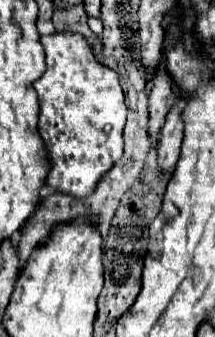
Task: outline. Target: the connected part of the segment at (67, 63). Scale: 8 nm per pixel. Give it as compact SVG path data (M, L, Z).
M74 31L42 35L46 51L46 73L34 83L40 101L38 131L50 153L50 175L46 183L74 197L86 197L96 189L100 177L122 157L122 129L126 123L124 93L118 75L98 63L90 43Z

